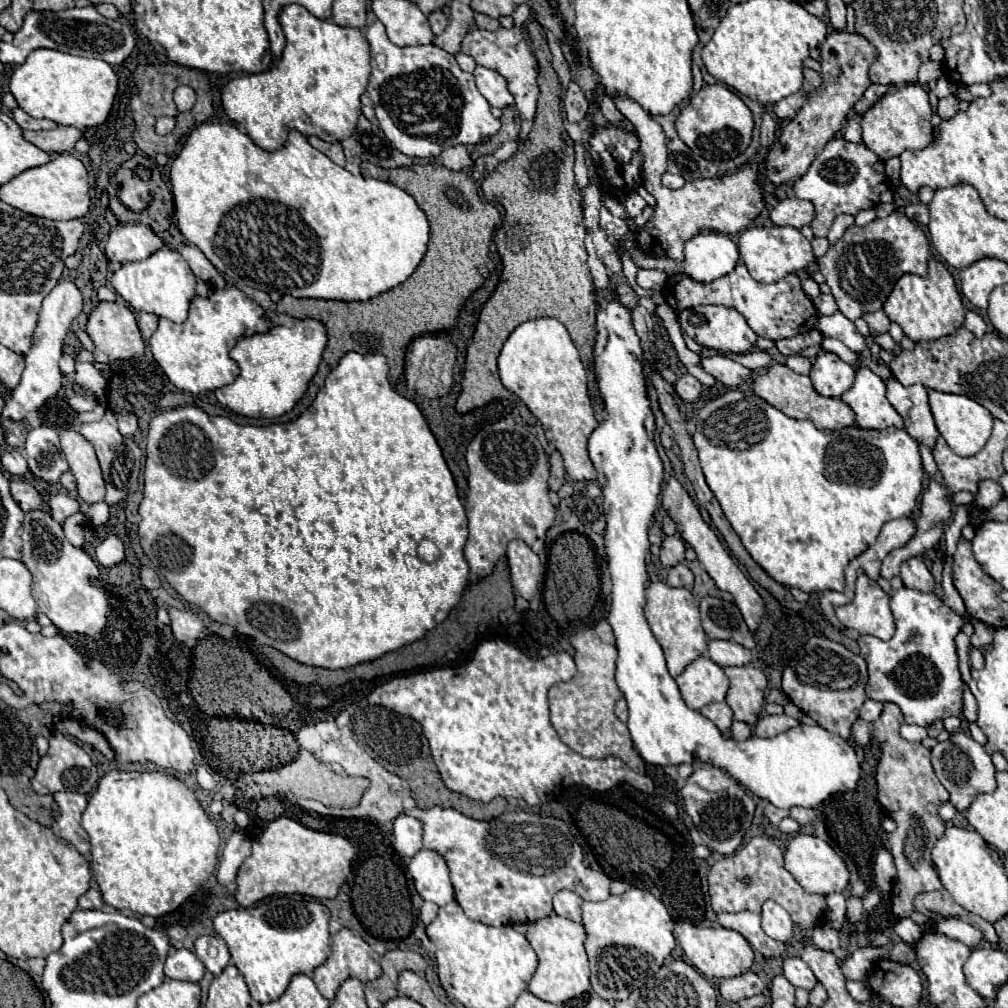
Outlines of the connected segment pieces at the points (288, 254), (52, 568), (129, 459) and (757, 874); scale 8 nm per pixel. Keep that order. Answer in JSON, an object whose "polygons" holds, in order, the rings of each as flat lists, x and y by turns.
{"polygons":[[[203,123,191,131,187,137,181,153,175,157,171,165,171,189,175,199,175,215,177,227,193,245,197,245,203,255,223,273,223,277,233,285,247,285,251,289,259,289,265,293,279,293,279,295,293,295,293,297,315,297,315,299,339,299,339,301,367,301,373,299,399,283,403,283,419,265,427,251,429,239,429,223,425,213,419,209,415,199,405,193,403,189,395,187,393,183,379,181,379,179,363,179,355,177,347,169,335,165,327,155,313,149,305,135,299,131,289,131,287,143,277,151,265,151,257,147,247,133,231,123]],[[29,511,25,513,25,521,23,521,23,563,27,569,31,569,33,575,33,597,39,605,39,611,45,613,51,623,55,627,59,627,63,633,79,633,87,639,95,639,101,637,107,629,109,617,111,617,111,609,109,609,109,601,107,595,101,587,93,585,91,581,95,581,99,577,99,567,97,563,83,551,73,547,65,535,61,525,47,513,47,511]],[[107,411,99,421,85,423,79,429,79,433,85,439,89,439,97,451,97,459,101,463,103,479,105,479,105,487,107,487,107,495,105,495,107,505,119,503,129,493,137,491,137,485,139,485,137,479,139,479,139,469,141,469,141,449,137,447,137,443,131,437,123,437,119,433,119,429,115,427,115,423,117,423,115,415,111,411]],[[753,837,737,853,717,861,709,871,709,895,715,913,733,913,745,909,761,913,763,901,773,899,791,913,795,925,803,931,821,923,823,911,827,909,823,895,805,893,805,889,801,889,793,875,783,867,783,851,767,837]]]}

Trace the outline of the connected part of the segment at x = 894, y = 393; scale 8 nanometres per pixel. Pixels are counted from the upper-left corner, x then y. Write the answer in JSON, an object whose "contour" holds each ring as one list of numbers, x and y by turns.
{"contour":[[895,377,885,381,887,385,887,399,897,409,897,413,905,421,905,431,925,443,927,447,935,445,939,431,935,427,929,403,927,403,927,389,923,385,909,385,903,387]]}

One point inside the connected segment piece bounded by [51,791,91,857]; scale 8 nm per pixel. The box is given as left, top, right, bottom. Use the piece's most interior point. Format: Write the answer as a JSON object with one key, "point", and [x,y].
{"point":[71,805]}

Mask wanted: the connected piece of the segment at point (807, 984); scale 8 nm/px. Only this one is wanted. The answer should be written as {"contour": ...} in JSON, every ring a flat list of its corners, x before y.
{"contour":[[791,955,791,957,783,959,783,975,791,985,803,987,807,991,811,991,811,987,815,987,815,983,817,983,817,977,813,975,813,971,797,955]]}

